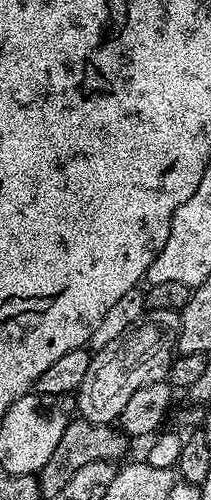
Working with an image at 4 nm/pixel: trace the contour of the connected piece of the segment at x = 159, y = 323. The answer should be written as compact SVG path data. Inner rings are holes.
M155 308L146 313L142 320L135 321L126 332L119 333L114 340L107 341L98 352L92 353L91 362L87 366L87 378L83 378L75 393L77 408L81 411L78 412L80 419L90 420L92 424L112 425L119 420L123 408L137 390L142 389L143 386L150 386L151 383L164 381L168 377L169 368L175 359L180 315L171 308Z

